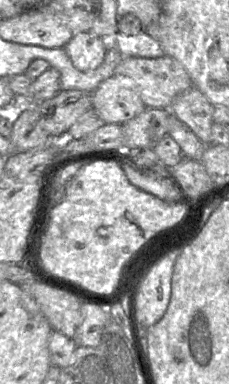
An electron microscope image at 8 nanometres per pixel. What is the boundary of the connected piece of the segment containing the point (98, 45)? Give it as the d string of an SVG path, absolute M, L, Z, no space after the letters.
M81 32L73 36L64 49L77 70L88 72L102 64L108 50L108 40Z

